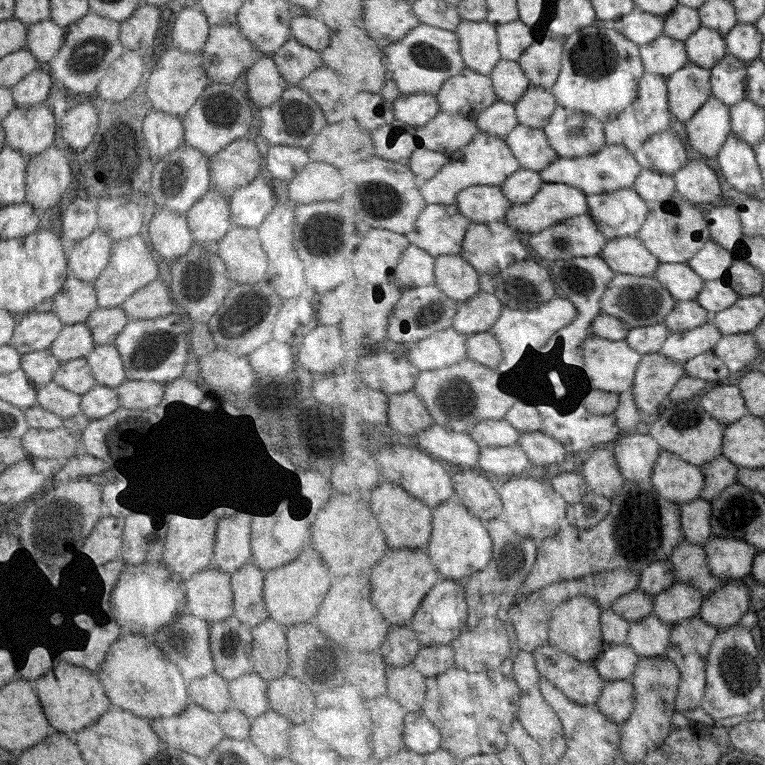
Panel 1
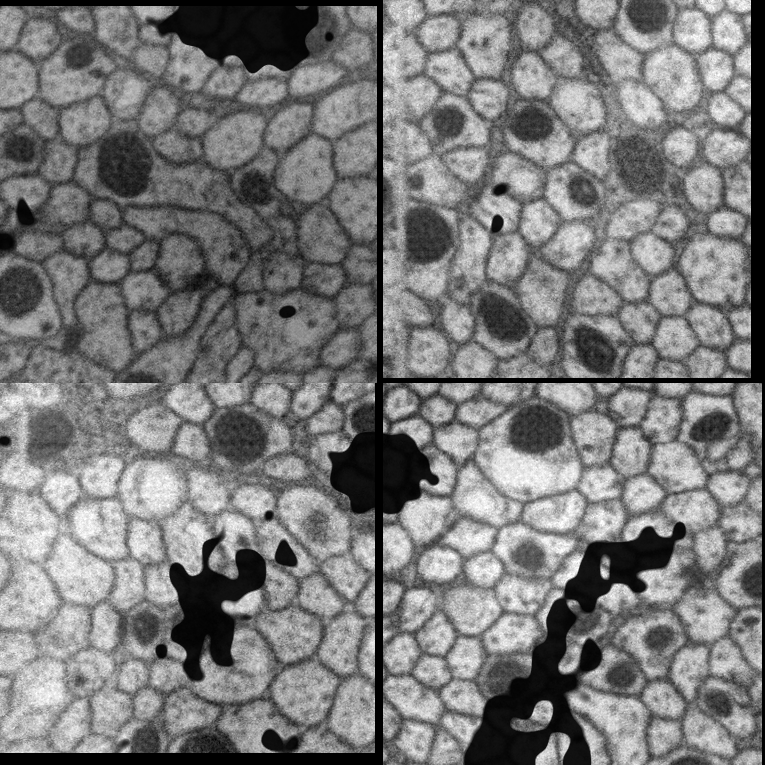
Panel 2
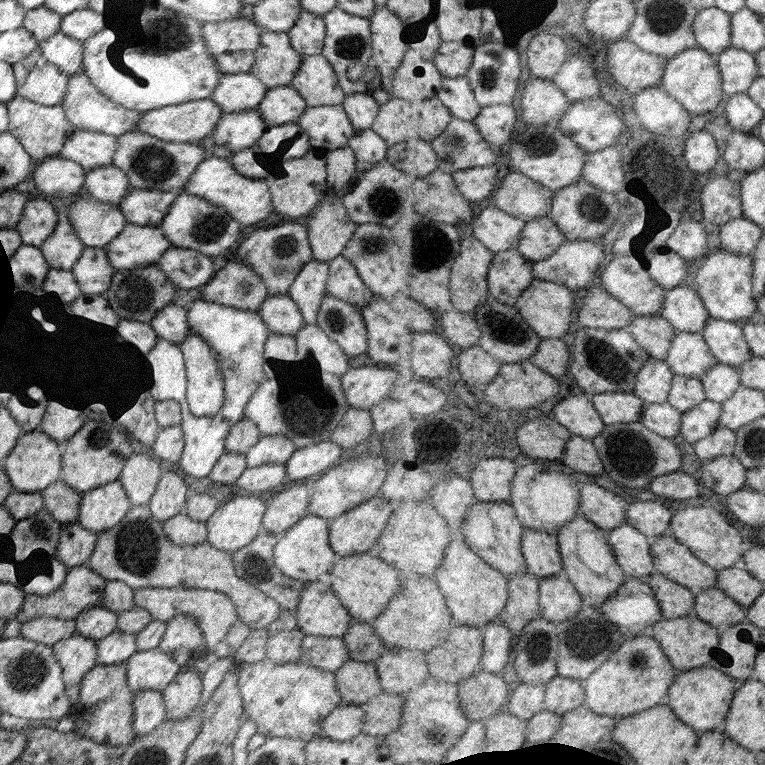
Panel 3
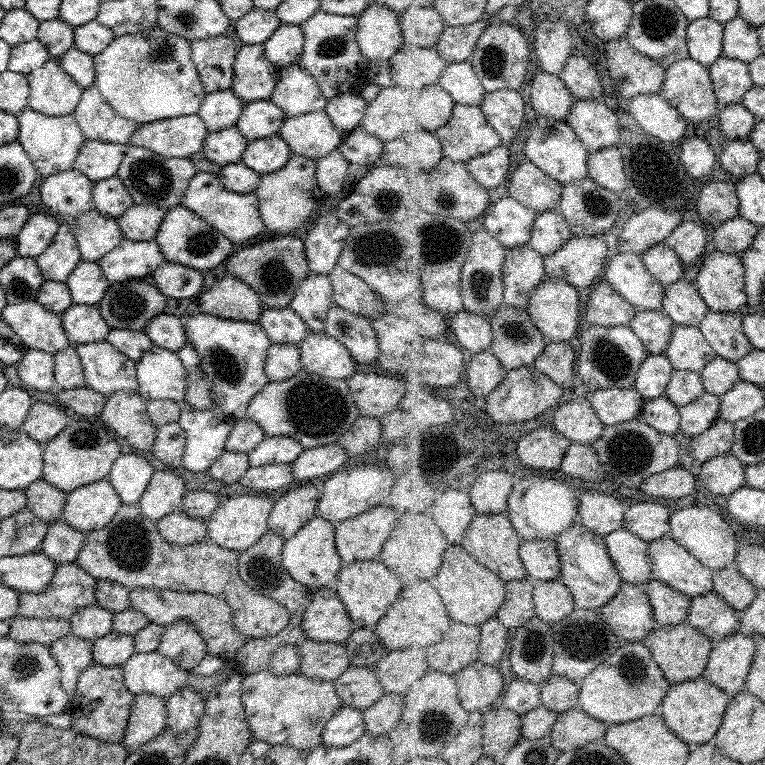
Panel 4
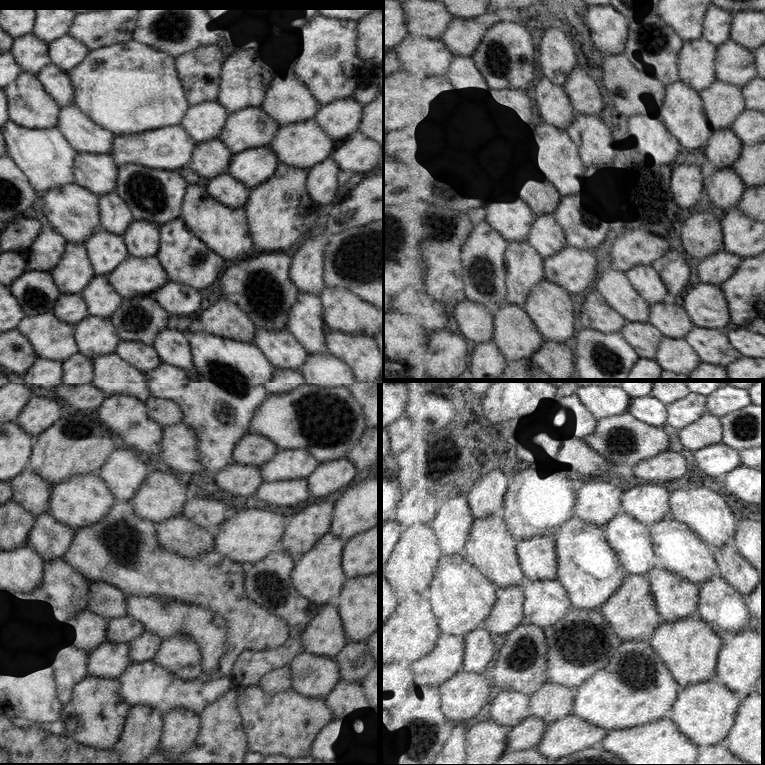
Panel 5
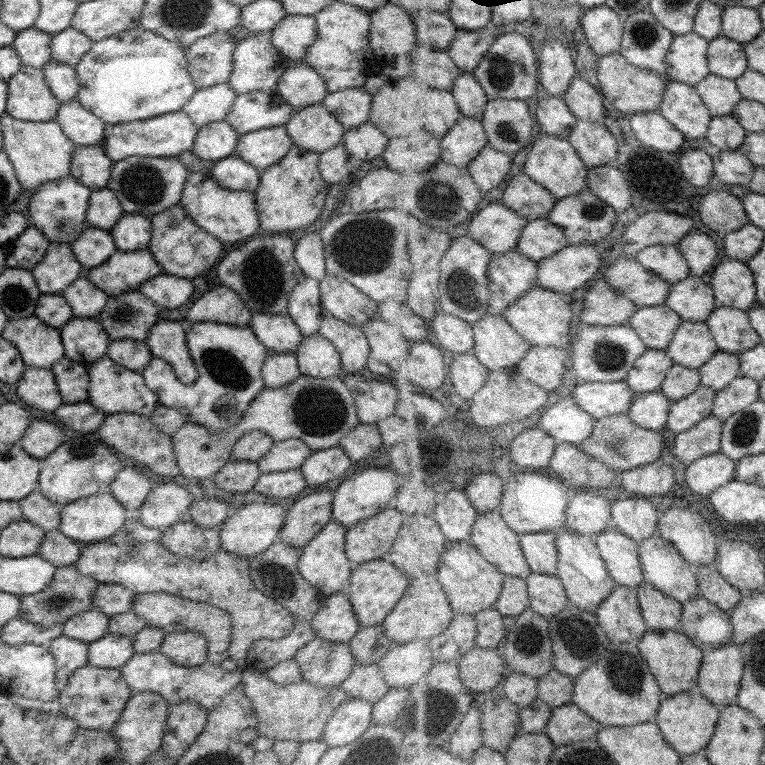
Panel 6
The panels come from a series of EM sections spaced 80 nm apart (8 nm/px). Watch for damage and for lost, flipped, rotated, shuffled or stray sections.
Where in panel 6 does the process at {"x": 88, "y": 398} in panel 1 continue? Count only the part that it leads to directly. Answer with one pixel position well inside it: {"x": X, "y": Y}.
{"x": 651, "y": 410}

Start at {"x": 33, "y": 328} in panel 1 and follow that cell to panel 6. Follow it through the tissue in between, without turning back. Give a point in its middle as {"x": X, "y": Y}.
{"x": 736, "y": 335}

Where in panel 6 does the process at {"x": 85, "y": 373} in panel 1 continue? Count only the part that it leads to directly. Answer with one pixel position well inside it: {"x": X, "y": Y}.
{"x": 681, "y": 382}

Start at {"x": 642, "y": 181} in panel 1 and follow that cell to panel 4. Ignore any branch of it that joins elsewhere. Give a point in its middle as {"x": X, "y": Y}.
{"x": 109, "y": 197}

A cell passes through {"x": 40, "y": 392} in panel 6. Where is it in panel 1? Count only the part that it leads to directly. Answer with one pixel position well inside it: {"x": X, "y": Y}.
{"x": 737, "y": 351}

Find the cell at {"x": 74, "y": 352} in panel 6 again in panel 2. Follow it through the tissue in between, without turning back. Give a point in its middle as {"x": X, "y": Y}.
{"x": 461, "y": 697}

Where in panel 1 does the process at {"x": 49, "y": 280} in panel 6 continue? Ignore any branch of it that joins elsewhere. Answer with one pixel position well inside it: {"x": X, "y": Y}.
{"x": 711, "y": 264}

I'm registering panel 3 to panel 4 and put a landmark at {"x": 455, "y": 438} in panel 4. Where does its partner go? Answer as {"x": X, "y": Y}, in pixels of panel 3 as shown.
{"x": 451, "y": 428}

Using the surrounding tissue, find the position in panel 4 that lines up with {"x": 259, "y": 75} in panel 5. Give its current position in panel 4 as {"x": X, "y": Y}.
{"x": 269, "y": 70}

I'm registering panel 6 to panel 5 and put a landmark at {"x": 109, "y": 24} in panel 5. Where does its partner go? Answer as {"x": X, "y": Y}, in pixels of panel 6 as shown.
{"x": 115, "y": 11}

